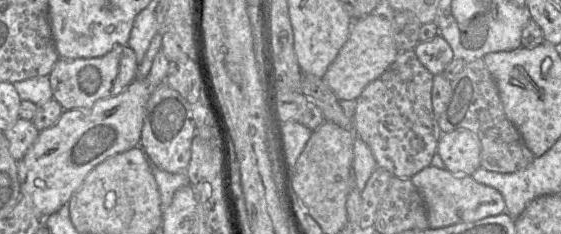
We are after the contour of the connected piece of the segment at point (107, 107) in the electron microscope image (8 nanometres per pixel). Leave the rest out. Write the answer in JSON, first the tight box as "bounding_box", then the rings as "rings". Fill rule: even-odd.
{"bounding_box":[18,50,169,217],"rings":[[[160,50],[145,78],[136,78],[120,94],[96,101],[92,107],[64,110],[59,119],[49,128],[40,131],[38,138],[18,162],[18,179],[21,195],[28,195],[43,217],[57,212],[68,204],[72,195],[82,185],[88,173],[109,157],[140,146],[145,109],[153,91],[165,82],[169,61]]]}

